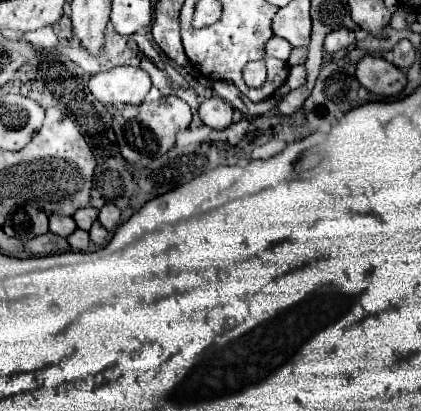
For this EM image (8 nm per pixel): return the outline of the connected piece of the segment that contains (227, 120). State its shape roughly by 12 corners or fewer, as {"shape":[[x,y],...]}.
{"shape":[[216,96],[200,104],[200,120],[214,130],[232,124],[234,108]]}

